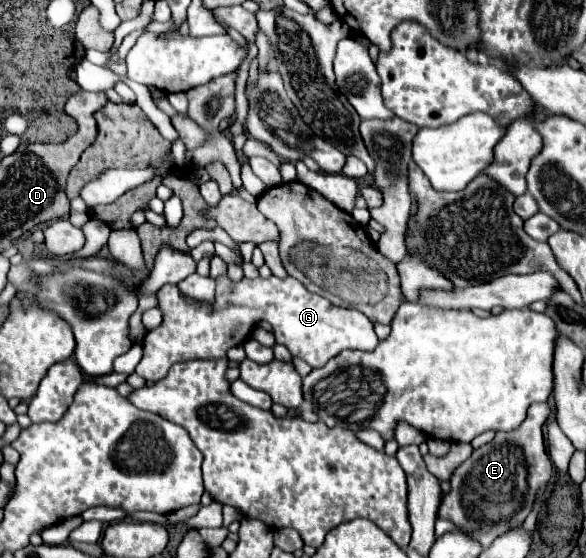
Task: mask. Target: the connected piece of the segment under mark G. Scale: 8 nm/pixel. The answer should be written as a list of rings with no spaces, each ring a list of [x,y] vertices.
[[[222,274],[216,278],[214,302],[188,298],[178,290],[178,286],[170,284],[160,288],[156,298],[158,310],[162,312],[162,324],[146,332],[142,340],[144,356],[136,366],[136,374],[148,382],[162,380],[176,362],[224,358],[232,346],[240,346],[248,340],[254,326],[262,320],[272,324],[276,342],[284,344],[292,356],[300,356],[312,368],[324,366],[342,350],[374,350],[378,346],[374,326],[362,312],[334,306],[330,300],[308,292],[302,282],[292,276],[270,276],[266,280],[242,278],[240,282],[230,282],[228,274]]]

